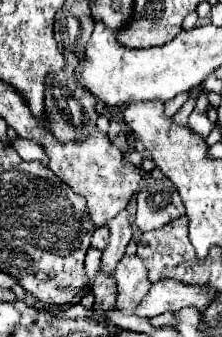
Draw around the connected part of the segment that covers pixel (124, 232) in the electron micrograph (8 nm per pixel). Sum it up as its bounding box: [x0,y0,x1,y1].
[102,210,132,270]

